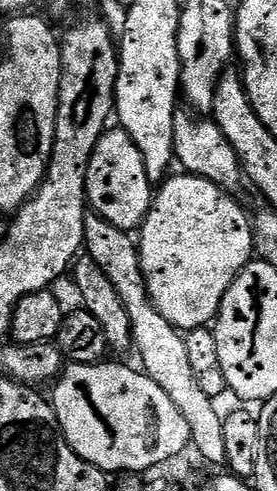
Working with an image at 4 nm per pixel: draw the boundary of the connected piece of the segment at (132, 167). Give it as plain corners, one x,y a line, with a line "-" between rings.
109,128
98,140
86,172
86,202
102,220
110,220
114,228
139,231
152,206
154,184
146,176
146,164
138,144
130,140
125,130

